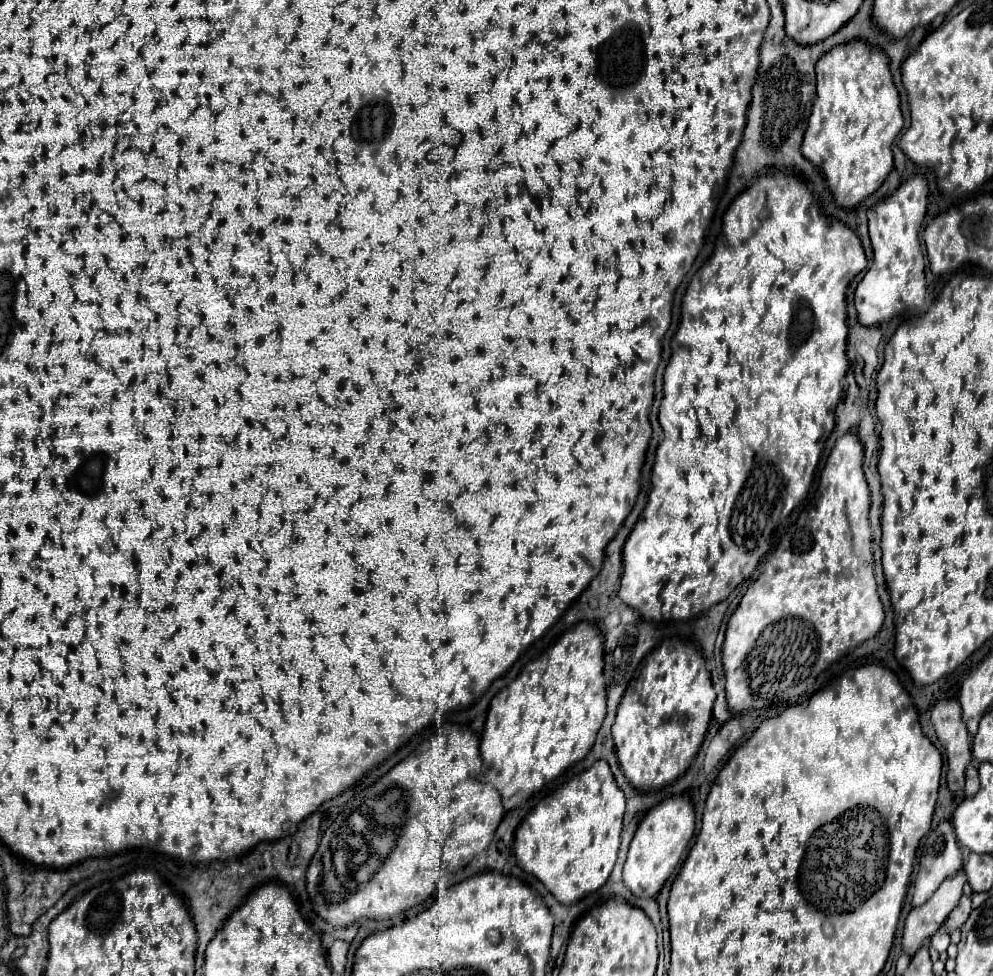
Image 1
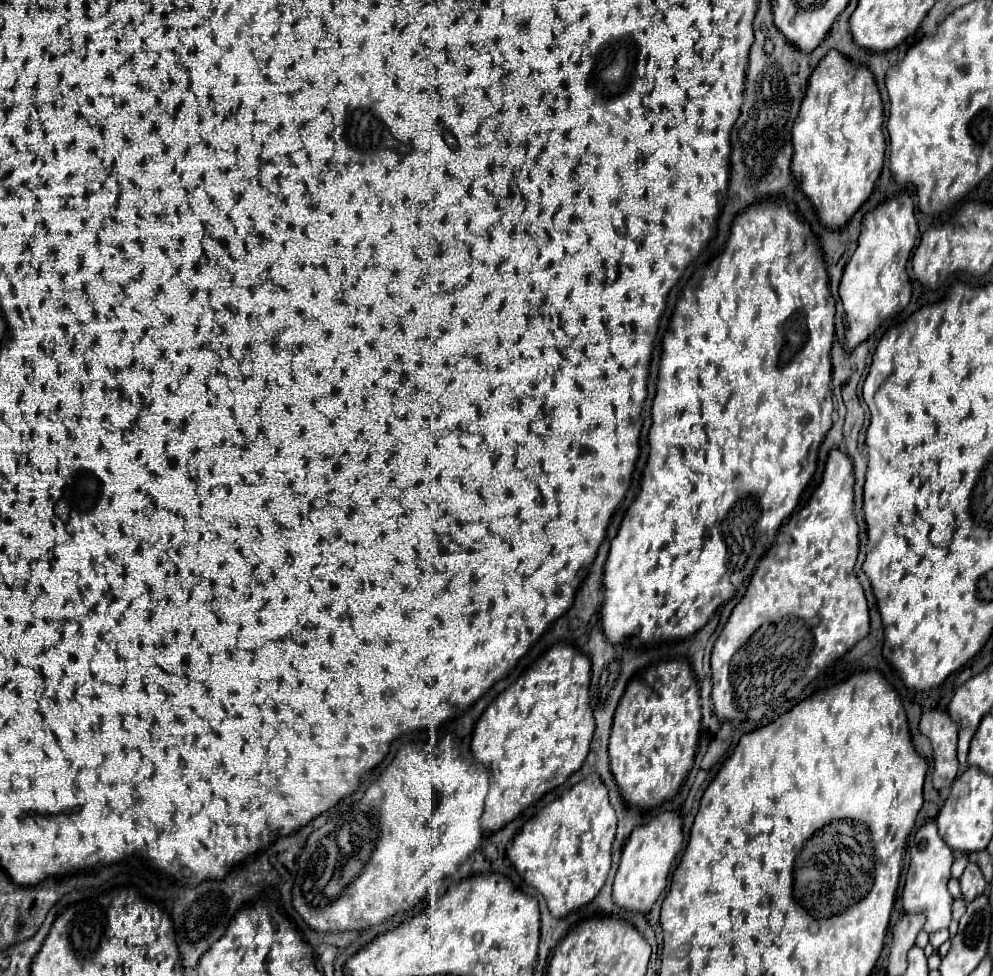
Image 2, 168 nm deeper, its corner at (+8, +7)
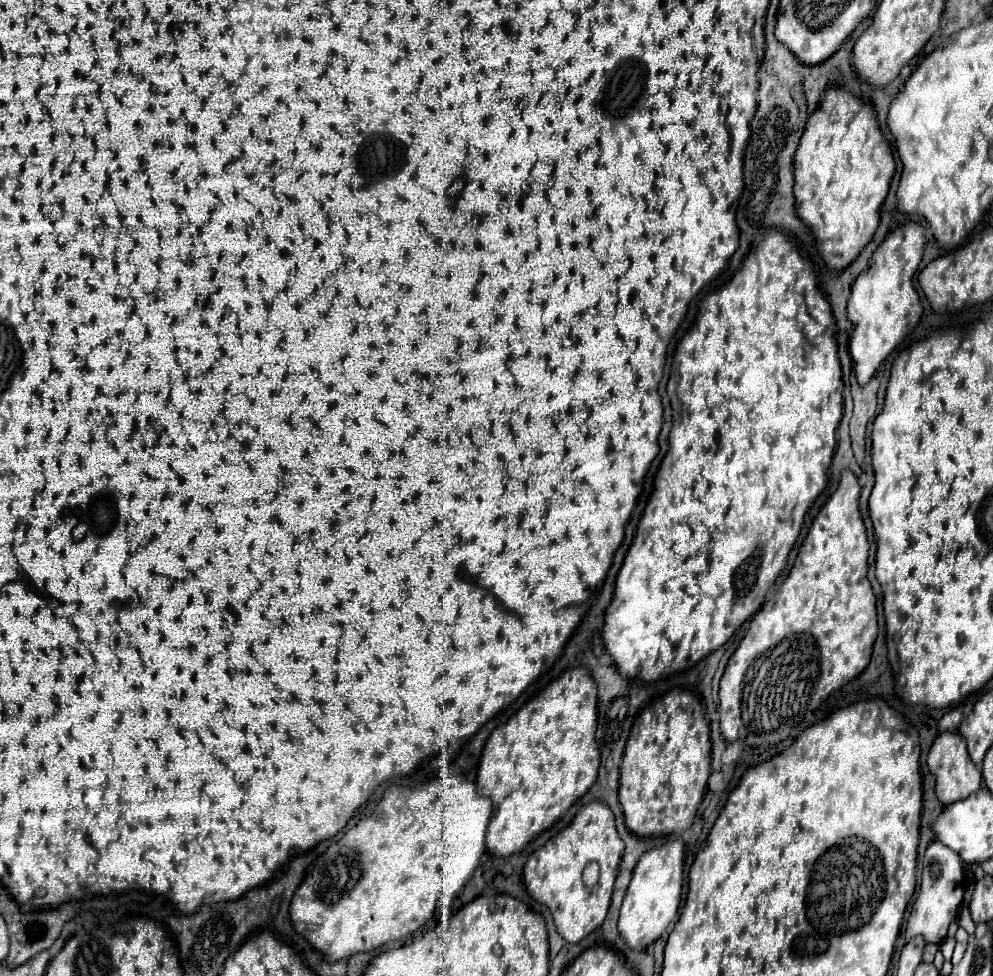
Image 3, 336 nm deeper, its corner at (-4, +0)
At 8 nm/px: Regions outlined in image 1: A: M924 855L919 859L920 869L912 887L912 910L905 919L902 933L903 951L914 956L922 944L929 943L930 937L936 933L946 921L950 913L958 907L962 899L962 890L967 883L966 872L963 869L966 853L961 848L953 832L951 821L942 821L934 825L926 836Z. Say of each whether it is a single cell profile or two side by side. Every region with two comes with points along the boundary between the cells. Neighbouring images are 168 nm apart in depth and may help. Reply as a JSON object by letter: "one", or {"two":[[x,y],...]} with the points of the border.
{"A":{"two":[[962,868],[949,875],[925,902],[913,908]]}}

